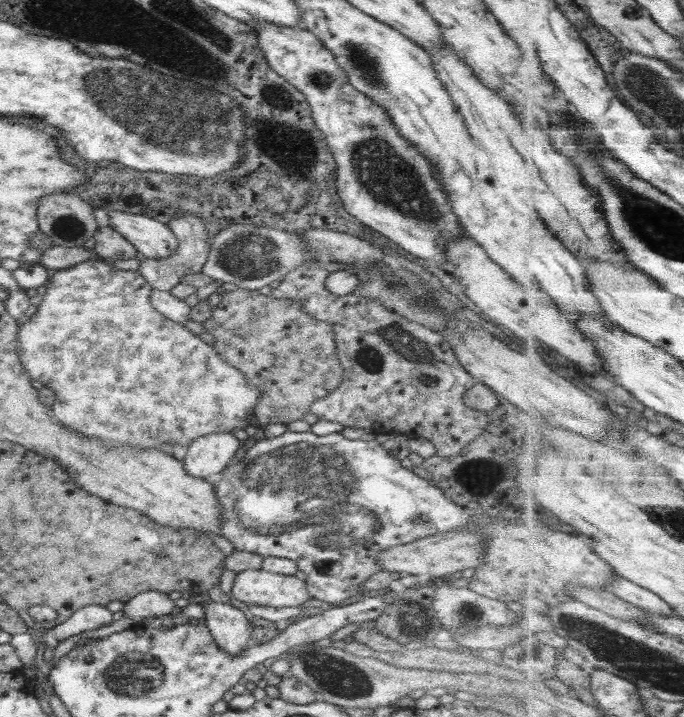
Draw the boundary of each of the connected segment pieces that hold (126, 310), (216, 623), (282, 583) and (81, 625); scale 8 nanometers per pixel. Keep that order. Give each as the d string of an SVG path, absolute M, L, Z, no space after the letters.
M94 257L72 266L68 269L58 270L52 278L48 278L46 282L47 292L44 295L42 303L38 306L34 316L23 319L18 330L18 340L20 340L20 358L22 364L26 366L28 374L42 382L48 384L50 388L54 388L54 392L58 394L58 400L54 402L54 417L64 423L64 425L74 429L82 435L88 437L96 437L96 439L106 439L106 441L114 441L120 445L132 445L132 447L140 447L140 449L159 448L160 442L168 442L174 444L179 443L182 446L188 446L189 442L202 436L212 433L232 433L238 429L244 429L250 424L254 424L253 409L260 401L260 390L250 384L246 380L246 376L226 364L216 350L204 342L200 337L192 331L183 327L180 323L174 322L160 314L150 302L151 286L142 278L138 272L128 272L128 270L117 270L111 263L100 261Z
M210 602L205 608L203 622L217 646L231 656L237 656L251 643L251 624L248 617L232 604Z
M264 569L236 573L232 595L245 605L302 607L312 601L304 579Z
M84 602L83 608L74 612L67 622L54 628L54 633L60 643L69 637L99 629L111 622L113 622L113 613L108 608Z

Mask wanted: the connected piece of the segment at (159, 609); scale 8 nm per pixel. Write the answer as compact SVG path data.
M154 590L142 592L124 604L124 617L133 619L137 625L144 619L167 616L176 610L169 594Z

